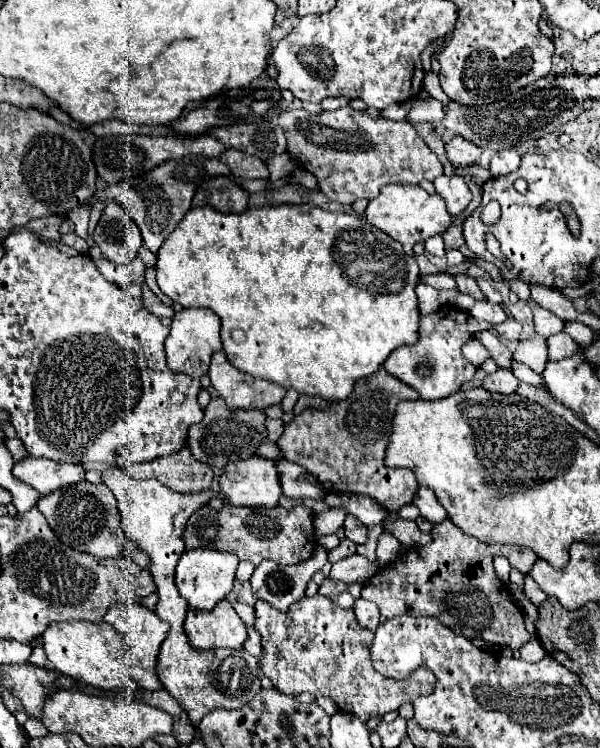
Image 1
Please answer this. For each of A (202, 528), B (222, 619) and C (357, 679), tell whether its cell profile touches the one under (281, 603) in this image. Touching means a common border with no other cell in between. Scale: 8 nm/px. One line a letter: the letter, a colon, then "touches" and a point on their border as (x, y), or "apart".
A: touches (273, 561)
B: apart
C: touches (278, 609)

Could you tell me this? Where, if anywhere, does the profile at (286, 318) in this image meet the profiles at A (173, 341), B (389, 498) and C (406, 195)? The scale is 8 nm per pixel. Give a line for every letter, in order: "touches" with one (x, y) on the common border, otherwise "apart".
A: touches (219, 319)
B: touches (356, 382)
C: touches (382, 231)

